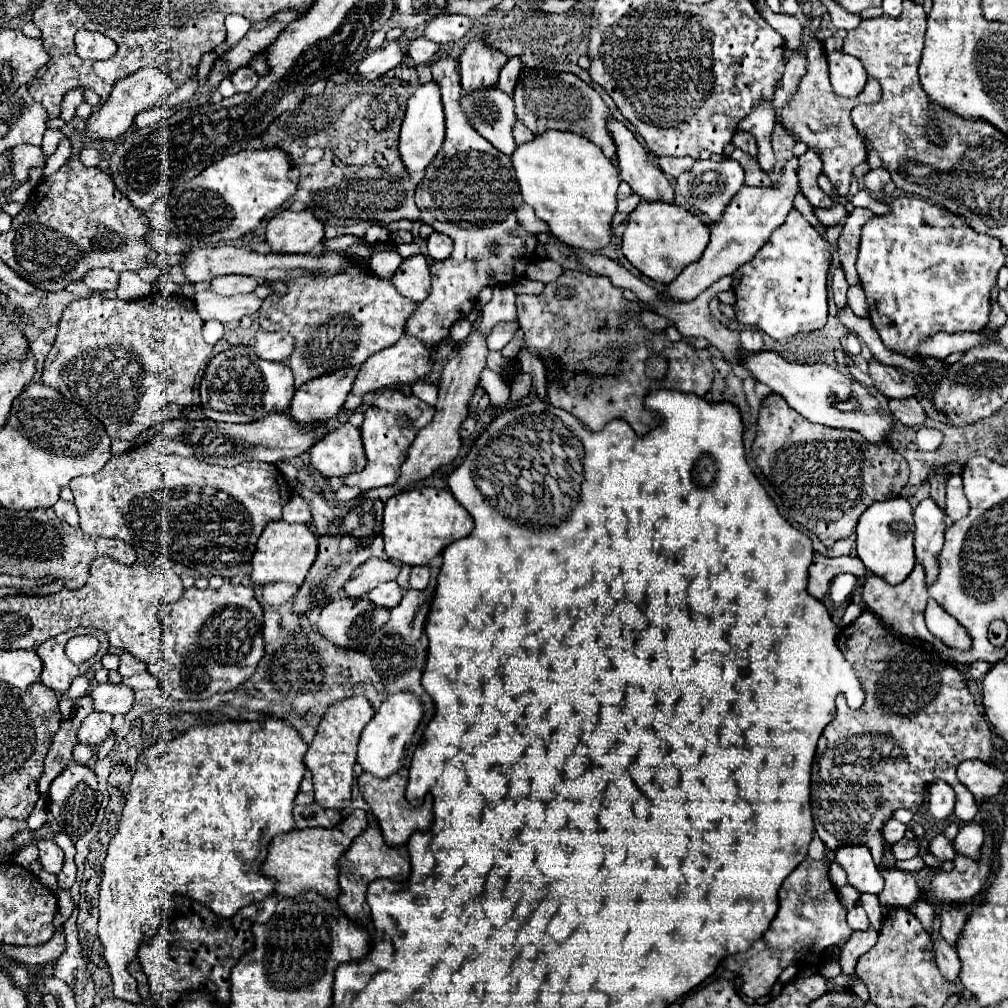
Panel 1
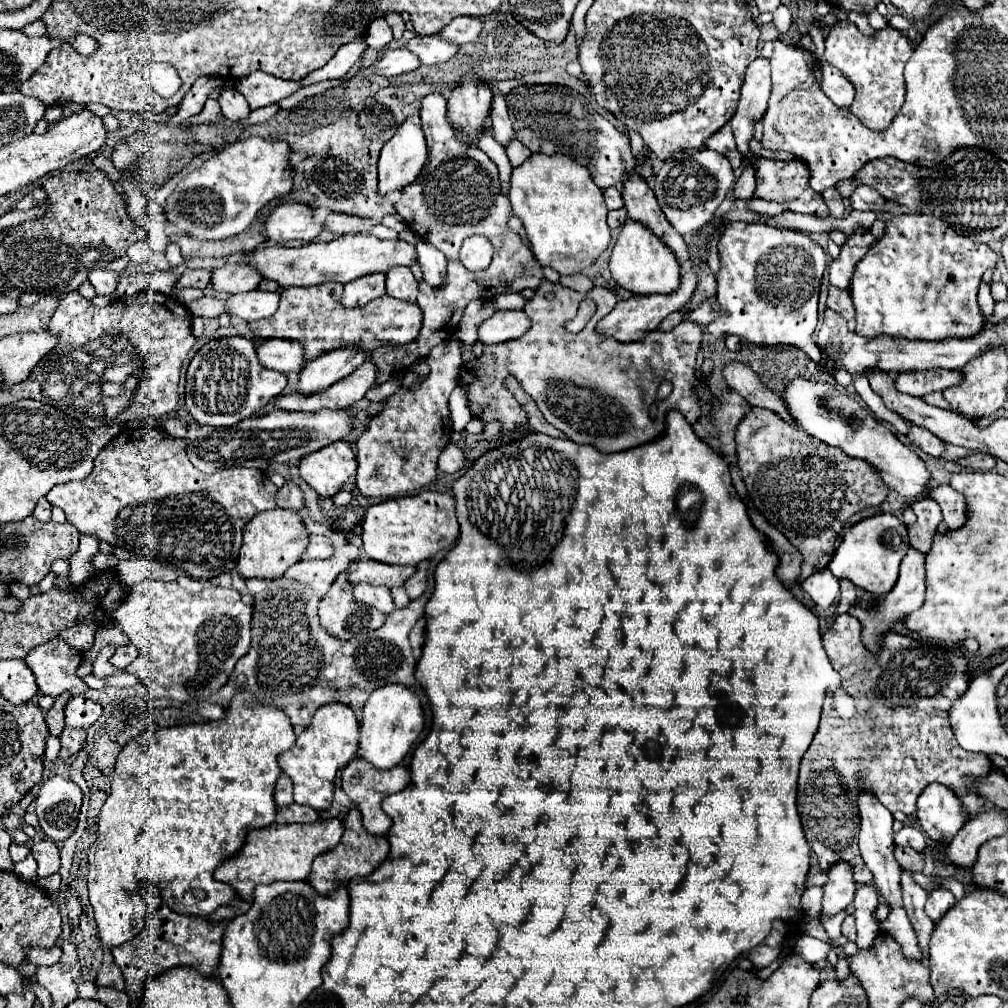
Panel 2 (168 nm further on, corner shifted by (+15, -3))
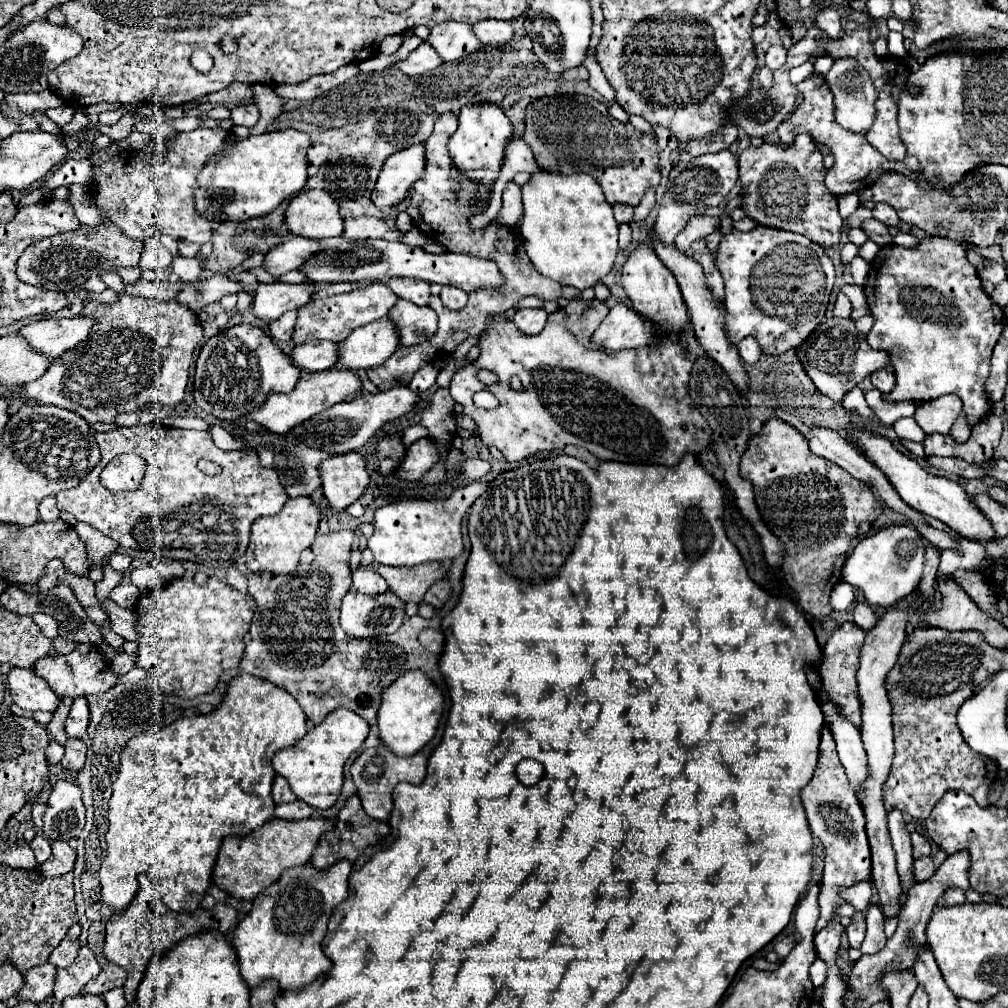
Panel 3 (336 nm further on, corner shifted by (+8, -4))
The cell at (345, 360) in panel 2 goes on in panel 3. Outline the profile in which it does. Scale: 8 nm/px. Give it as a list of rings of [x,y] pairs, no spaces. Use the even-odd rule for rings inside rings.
[[[382,318],[378,322],[356,328],[340,346],[340,370],[372,368],[380,366],[398,350],[398,332],[392,320]]]

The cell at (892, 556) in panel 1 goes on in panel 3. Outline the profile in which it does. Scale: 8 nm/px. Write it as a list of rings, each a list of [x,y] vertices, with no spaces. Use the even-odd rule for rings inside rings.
[[[888,526],[858,542],[844,564],[844,582],[860,588],[868,604],[892,608],[920,584],[924,568],[924,538],[912,526]]]

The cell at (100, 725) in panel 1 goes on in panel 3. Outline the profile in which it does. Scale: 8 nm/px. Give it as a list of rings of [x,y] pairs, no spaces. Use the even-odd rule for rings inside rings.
[[[68,740],[64,758],[60,762],[62,768],[70,772],[80,772],[80,768],[84,768],[84,760],[86,760],[86,744],[82,740]]]

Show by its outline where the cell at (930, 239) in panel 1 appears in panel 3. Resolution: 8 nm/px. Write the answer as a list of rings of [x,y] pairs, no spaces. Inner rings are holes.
[[[940,236],[922,238],[916,250],[894,244],[880,248],[876,260],[870,262],[864,292],[870,304],[870,314],[874,316],[868,344],[890,354],[890,364],[896,376],[896,386],[890,394],[884,394],[884,400],[930,402],[944,394],[956,394],[964,404],[964,414],[970,428],[974,428],[992,410],[992,400],[984,392],[984,382],[988,378],[990,356],[1004,330],[1006,316],[1004,310],[984,292],[982,282],[976,276],[976,268],[966,260],[964,252],[970,248],[974,246]]]

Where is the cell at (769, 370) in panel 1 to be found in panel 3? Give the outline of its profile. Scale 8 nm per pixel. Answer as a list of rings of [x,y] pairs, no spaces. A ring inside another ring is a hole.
[[[858,432],[856,438],[858,438],[858,444],[862,446],[866,458],[872,460],[888,476],[888,480],[898,490],[900,498],[906,504],[910,504],[914,510],[944,522],[950,530],[954,530],[958,536],[962,536],[966,540],[976,540],[976,542],[982,542],[982,544],[996,540],[996,532],[992,528],[992,522],[980,512],[980,508],[974,506],[972,498],[964,492],[964,488],[958,482],[952,482],[952,480],[942,478],[942,476],[928,474],[926,470],[922,470],[916,464],[916,460],[912,460],[912,458],[904,456],[902,452],[898,452],[898,448],[890,440],[882,438],[882,436]]]

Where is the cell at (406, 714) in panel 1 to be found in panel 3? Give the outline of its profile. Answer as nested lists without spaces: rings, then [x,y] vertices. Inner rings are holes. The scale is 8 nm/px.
[[[406,672],[404,676],[400,676],[400,680],[396,680],[396,684],[390,684],[382,694],[382,704],[378,710],[380,740],[396,756],[412,756],[432,740],[442,712],[444,696],[440,688],[434,686],[432,680],[424,676],[424,672]]]

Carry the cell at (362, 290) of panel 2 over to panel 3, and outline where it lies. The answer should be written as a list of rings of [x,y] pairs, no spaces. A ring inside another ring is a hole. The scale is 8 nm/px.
[[[372,284],[368,288],[354,288],[352,292],[346,292],[346,294],[316,298],[298,310],[292,342],[298,346],[310,340],[332,340],[332,342],[346,340],[354,328],[360,328],[364,324],[384,318],[388,310],[396,304],[396,300],[398,300],[396,294],[386,284]]]

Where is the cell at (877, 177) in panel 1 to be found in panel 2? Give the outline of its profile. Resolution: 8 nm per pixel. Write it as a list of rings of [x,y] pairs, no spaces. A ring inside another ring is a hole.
[[[859,185],[849,199],[851,199],[853,209],[875,211],[875,213],[883,211],[883,203],[885,203],[885,199],[879,195],[879,191],[873,191],[873,187],[869,187],[869,185]]]

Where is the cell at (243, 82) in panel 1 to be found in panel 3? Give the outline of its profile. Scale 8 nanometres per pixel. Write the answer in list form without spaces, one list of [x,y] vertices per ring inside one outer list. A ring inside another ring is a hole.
[[[240,104],[240,106],[232,108],[232,120],[238,126],[252,128],[258,122],[258,116],[260,116],[260,112],[254,104]]]

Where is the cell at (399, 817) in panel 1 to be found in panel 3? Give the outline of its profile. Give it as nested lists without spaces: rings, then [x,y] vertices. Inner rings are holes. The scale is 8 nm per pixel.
[[[376,746],[370,750],[364,750],[354,762],[352,762],[352,780],[358,788],[358,796],[362,800],[362,806],[368,816],[386,822],[392,810],[392,790],[396,788],[398,782],[410,782],[410,784],[420,784],[426,776],[426,764],[428,758],[424,752],[416,752],[416,756],[406,756],[400,758],[394,752],[388,752],[384,746]]]

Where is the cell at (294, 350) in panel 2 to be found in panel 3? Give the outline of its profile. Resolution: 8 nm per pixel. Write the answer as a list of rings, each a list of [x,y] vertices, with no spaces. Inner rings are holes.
[[[312,340],[300,346],[294,346],[290,358],[302,372],[322,372],[336,366],[336,342],[330,340]]]

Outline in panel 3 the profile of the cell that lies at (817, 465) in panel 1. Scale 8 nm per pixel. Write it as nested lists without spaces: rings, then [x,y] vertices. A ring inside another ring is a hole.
[[[778,418],[768,420],[762,432],[750,438],[748,450],[740,462],[740,476],[750,480],[754,486],[754,498],[764,524],[784,544],[782,574],[786,584],[798,596],[802,610],[814,618],[830,616],[830,592],[842,580],[842,566],[848,558],[848,552],[852,552],[858,538],[870,532],[872,522],[882,514],[882,506],[876,500],[872,488],[860,480],[854,480],[840,466],[812,454],[808,440],[788,422]]]

